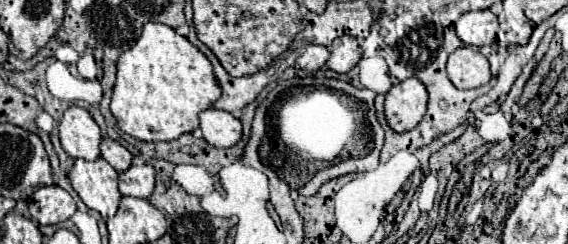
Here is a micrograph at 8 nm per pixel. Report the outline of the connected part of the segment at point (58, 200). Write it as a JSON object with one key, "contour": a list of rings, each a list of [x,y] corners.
{"contour":[[[58,185],[40,187],[28,199],[28,211],[40,225],[56,225],[76,213],[76,203],[68,191]]]}

